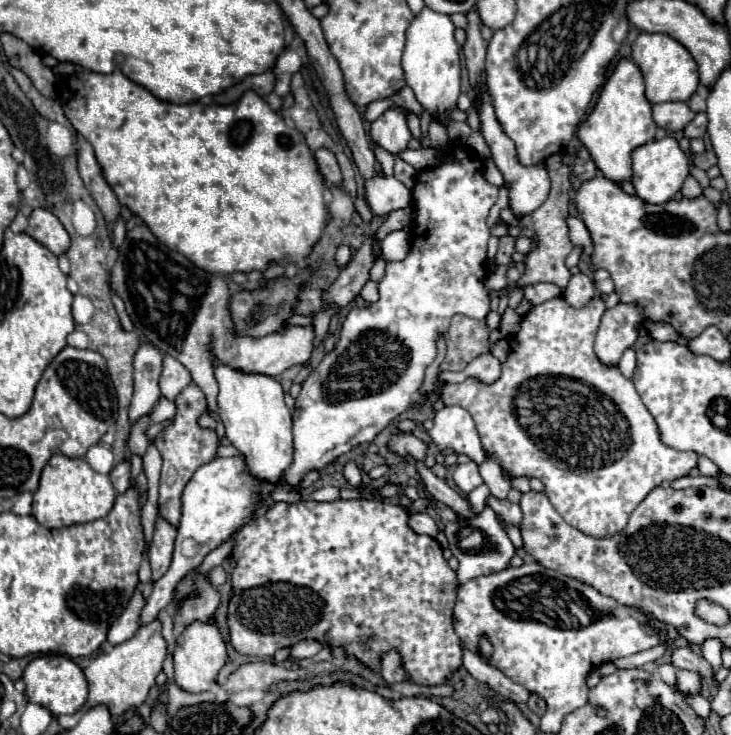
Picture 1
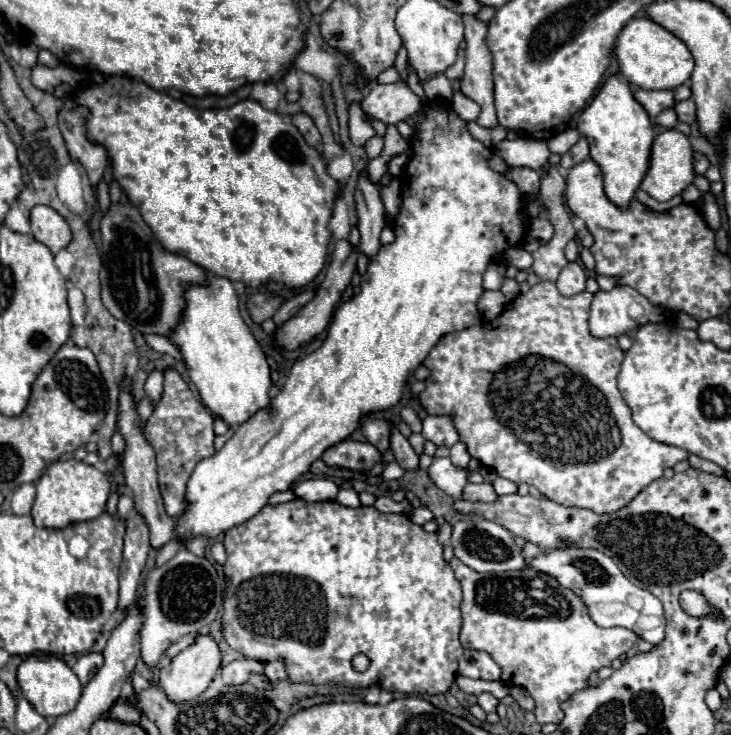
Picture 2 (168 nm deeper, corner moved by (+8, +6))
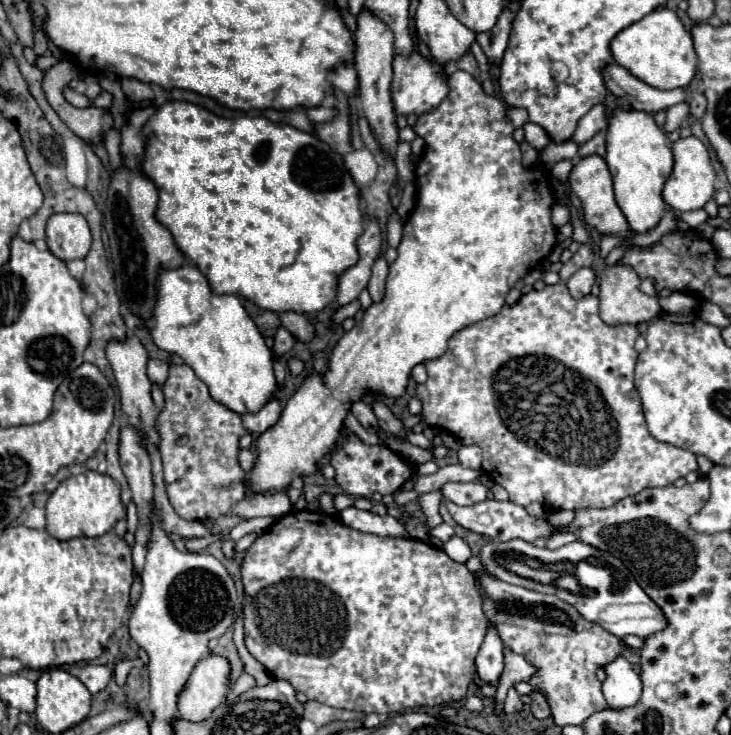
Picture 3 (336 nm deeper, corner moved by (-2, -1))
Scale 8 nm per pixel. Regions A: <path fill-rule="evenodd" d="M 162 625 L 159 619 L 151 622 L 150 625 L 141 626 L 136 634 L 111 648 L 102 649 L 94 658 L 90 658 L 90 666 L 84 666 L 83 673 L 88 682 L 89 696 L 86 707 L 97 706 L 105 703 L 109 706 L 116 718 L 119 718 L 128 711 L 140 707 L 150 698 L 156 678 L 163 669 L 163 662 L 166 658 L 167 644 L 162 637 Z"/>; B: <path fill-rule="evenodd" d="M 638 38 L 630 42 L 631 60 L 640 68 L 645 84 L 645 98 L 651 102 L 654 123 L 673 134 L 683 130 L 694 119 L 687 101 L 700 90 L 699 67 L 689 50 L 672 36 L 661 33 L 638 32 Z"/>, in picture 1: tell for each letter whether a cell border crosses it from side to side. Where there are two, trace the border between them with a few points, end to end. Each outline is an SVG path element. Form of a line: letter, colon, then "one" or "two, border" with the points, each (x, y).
A: one
B: two, border (686, 102), (662, 101), (652, 104)

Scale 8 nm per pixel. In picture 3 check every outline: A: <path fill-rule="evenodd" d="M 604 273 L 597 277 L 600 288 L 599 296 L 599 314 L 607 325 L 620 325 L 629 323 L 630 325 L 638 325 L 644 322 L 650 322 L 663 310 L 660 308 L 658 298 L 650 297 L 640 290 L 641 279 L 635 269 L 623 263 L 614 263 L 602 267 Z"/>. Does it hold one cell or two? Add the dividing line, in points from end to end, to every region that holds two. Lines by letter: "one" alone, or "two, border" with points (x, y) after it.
A: one

